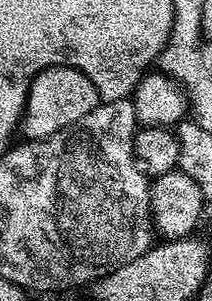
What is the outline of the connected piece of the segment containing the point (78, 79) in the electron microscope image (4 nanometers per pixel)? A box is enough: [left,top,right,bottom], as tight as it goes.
[20,64,101,140]

